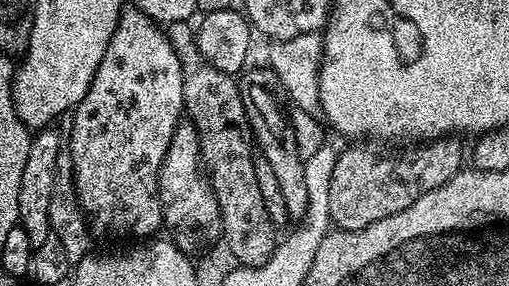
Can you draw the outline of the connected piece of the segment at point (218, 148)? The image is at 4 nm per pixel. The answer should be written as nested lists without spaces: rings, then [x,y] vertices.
[[[188,22],[170,23],[167,34],[183,69],[183,97],[185,98],[184,114],[192,123],[197,134],[201,136],[201,162],[207,168],[207,178],[213,185],[213,192],[221,214],[221,234],[223,243],[229,246],[231,254],[242,267],[258,267],[266,263],[273,255],[279,242],[278,228],[273,226],[267,215],[267,205],[263,205],[263,193],[259,193],[258,178],[255,177],[255,143],[251,138],[249,118],[243,105],[243,97],[238,80],[232,75],[215,69],[199,53],[195,31]]]

